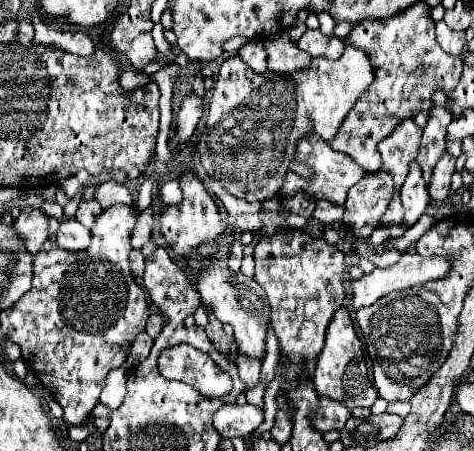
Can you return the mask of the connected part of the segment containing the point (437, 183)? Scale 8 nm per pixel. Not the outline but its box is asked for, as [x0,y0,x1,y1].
[429,154,455,200]

